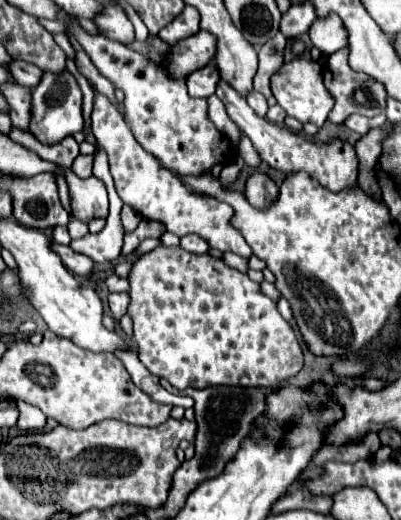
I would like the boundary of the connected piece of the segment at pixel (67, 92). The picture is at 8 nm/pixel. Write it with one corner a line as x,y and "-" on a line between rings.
69,70
63,72
43,72
41,82
33,90
33,136
43,144
57,144
65,136
71,136
83,130
83,114
81,114
83,94

